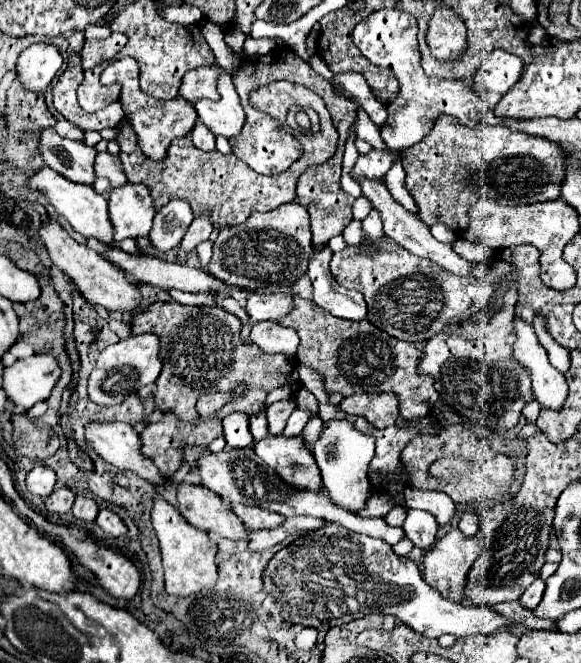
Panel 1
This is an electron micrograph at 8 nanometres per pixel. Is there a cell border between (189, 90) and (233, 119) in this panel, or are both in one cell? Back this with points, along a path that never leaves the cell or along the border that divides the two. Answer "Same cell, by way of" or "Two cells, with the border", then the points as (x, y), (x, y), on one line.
Two cells, with the border (193, 104), (200, 99), (209, 99), (214, 101), (218, 101), (218, 99), (220, 99), (220, 94), (218, 93), (218, 77), (220, 76), (220, 67)

